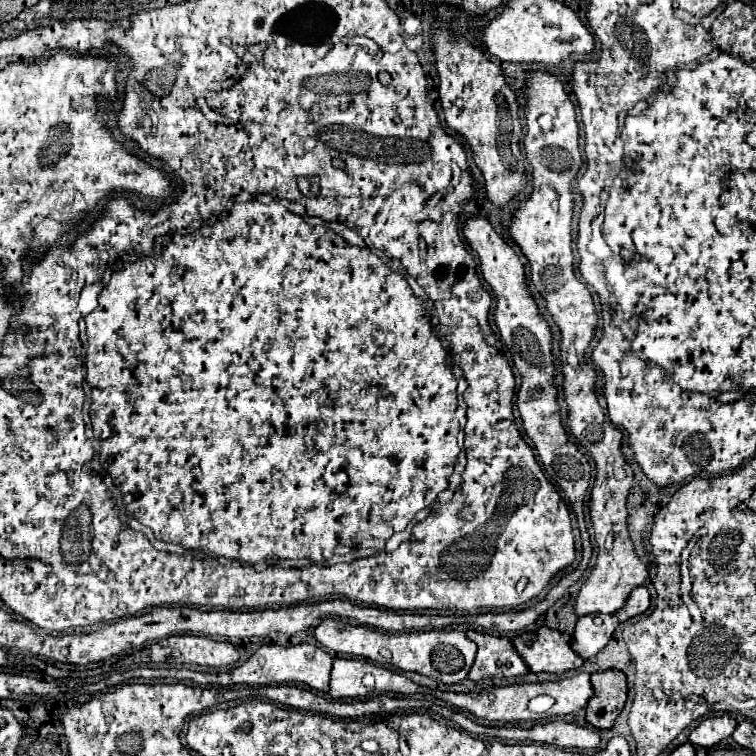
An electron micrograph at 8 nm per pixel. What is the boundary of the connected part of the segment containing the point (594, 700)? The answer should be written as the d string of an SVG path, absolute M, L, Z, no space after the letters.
M619 669L595 671L591 675L593 697L587 703L587 721L597 729L609 729L625 707L627 681Z

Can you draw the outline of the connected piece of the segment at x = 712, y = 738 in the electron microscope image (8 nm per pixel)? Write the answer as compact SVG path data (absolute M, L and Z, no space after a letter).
M719 715L719 717L709 717L703 723L699 723L691 735L689 741L693 745L701 745L701 747L713 747L717 745L721 739L729 737L735 729L737 721L731 715Z

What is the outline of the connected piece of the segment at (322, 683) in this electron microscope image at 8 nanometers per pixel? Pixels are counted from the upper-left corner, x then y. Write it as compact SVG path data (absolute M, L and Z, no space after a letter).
M263 645L247 661L235 667L229 675L231 683L249 683L249 685L271 685L271 683L303 683L313 691L329 691L329 673L331 673L331 655L315 645L297 645L297 647L279 647Z

